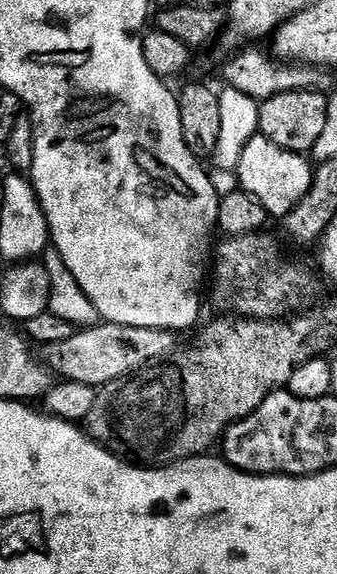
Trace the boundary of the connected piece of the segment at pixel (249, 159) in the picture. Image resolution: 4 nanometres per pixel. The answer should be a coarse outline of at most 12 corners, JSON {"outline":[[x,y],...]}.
{"outline":[[261,135],[245,143],[238,188],[268,218],[305,199],[313,165]]}

